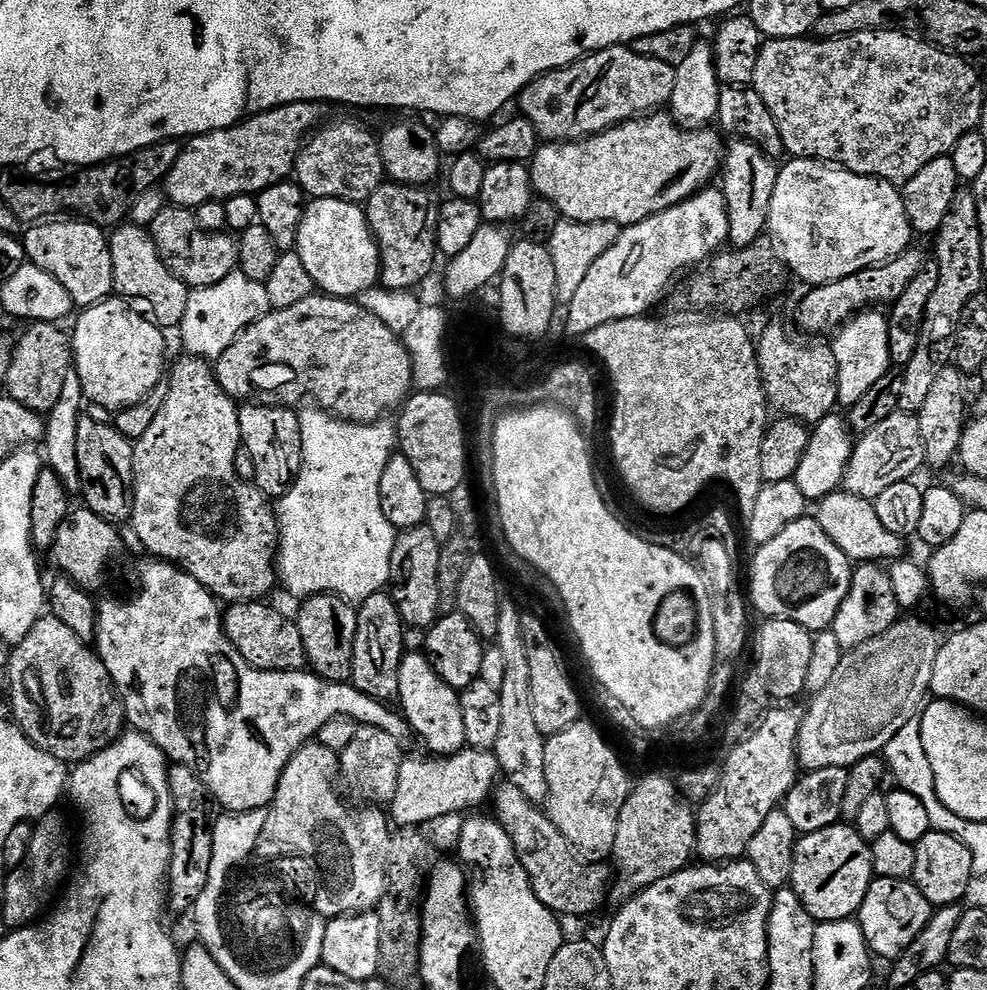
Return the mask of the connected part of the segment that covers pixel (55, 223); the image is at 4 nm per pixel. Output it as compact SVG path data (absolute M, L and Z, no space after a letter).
M52 218L31 225L25 232L28 232L22 236L25 257L54 274L54 278L70 290L70 298L77 309L91 308L113 295L109 237L101 225L79 218Z

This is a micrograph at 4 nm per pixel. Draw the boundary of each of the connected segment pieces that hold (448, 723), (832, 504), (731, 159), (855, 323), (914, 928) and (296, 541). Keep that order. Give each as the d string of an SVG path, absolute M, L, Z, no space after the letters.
M409 651L398 670L399 711L403 712L413 733L429 748L429 753L443 758L466 747L466 730L462 723L462 706L457 689L451 688L430 666L427 656L419 651Z
M843 490L831 492L826 498L818 501L814 508L814 518L826 530L826 538L842 550L853 562L895 562L905 555L905 537L894 534L882 526L876 513L873 501L862 498L858 494L850 494Z
M733 139L727 145L722 165L722 191L728 207L729 241L737 249L748 247L765 235L770 214L770 198L774 198L774 186L778 182L780 168L773 157L749 140Z
M865 310L853 315L852 319L835 333L831 341L834 358L838 358L838 404L841 409L854 407L858 398L863 398L874 387L874 382L878 382L878 378L885 376L893 367L894 332L890 327L889 317L885 313L884 317L880 312L883 311Z
M881 876L873 879L870 890L862 902L858 913L858 923L862 926L862 934L866 938L873 957L880 956L887 962L895 961L922 934L922 930L930 922L934 906L916 889L912 880L895 880Z
M316 406L305 407L303 411L299 418L304 465L292 489L279 497L274 508L280 522L280 543L276 553L278 580L290 595L299 598L327 594L359 602L370 598L370 594L385 591L392 579L392 555L398 529L388 521L386 514L382 514L380 487L382 470L386 470L386 462L390 462L398 448L396 424L388 424L387 419L375 424L355 424Z

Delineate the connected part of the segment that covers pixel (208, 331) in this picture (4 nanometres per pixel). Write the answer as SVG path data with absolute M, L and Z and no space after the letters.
M239 270L218 286L193 289L188 296L183 322L178 329L189 355L217 360L250 325L271 311L264 283L254 282Z

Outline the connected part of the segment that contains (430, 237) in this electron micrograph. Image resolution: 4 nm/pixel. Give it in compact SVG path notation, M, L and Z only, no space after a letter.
M385 182L370 194L366 202L368 224L380 245L382 271L379 283L386 289L406 291L419 289L419 284L432 272L438 261L436 247L437 213L423 187L414 184Z

